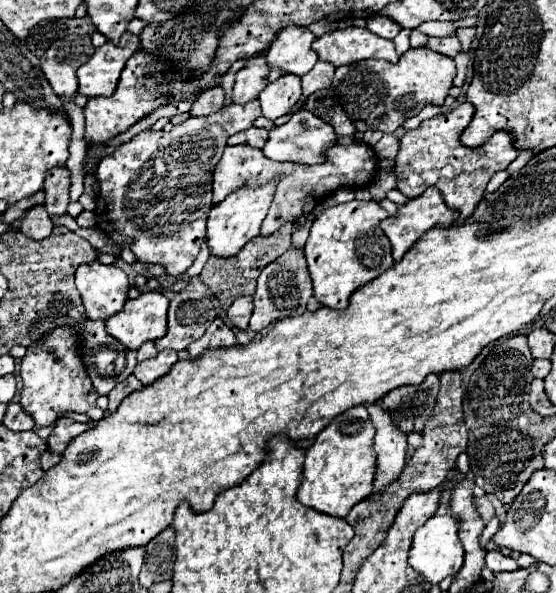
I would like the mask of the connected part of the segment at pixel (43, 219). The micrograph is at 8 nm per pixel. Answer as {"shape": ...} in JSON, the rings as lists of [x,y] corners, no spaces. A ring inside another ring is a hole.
{"shape":[[[36,205],[26,213],[26,217],[20,225],[20,231],[32,239],[44,239],[52,233],[52,227],[54,227],[54,223],[52,223],[50,215],[46,213],[44,205]]]}

